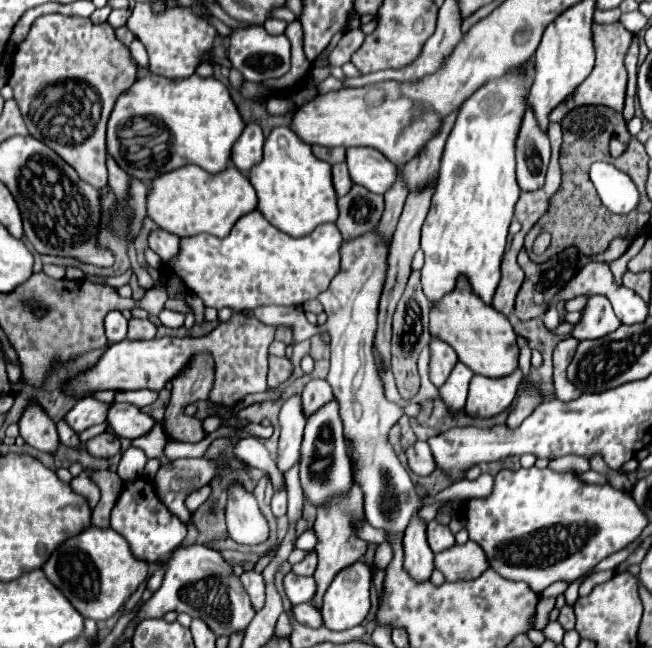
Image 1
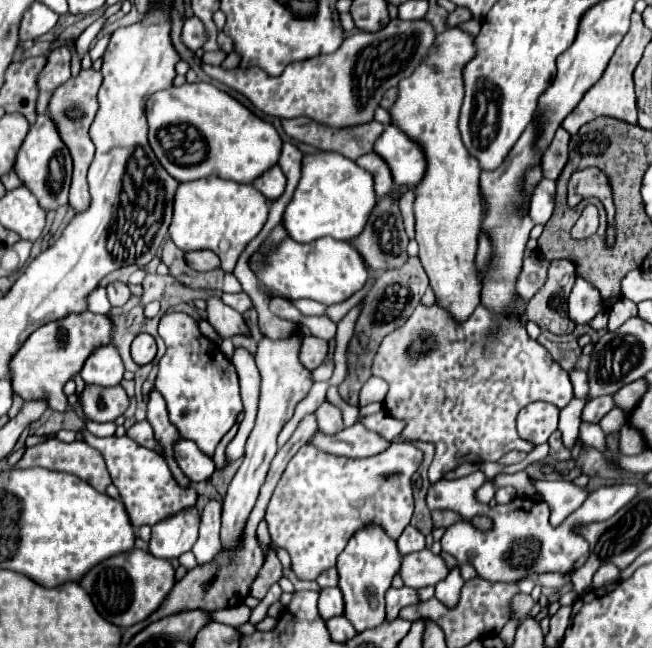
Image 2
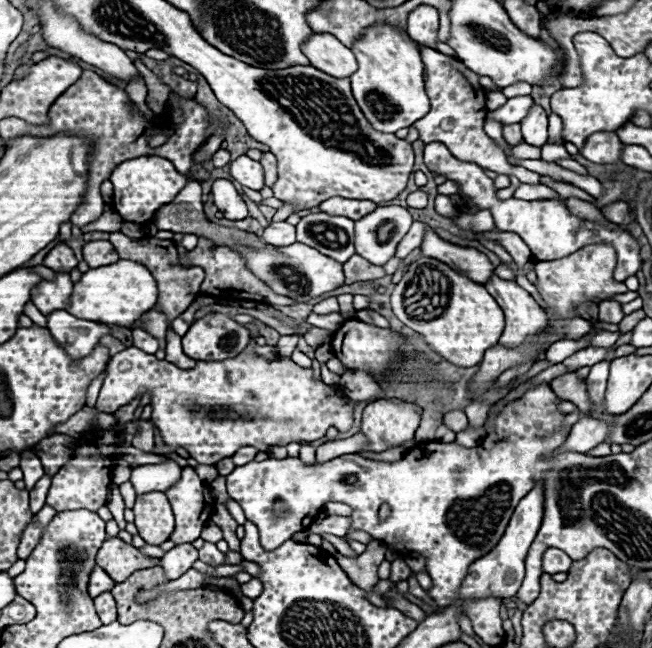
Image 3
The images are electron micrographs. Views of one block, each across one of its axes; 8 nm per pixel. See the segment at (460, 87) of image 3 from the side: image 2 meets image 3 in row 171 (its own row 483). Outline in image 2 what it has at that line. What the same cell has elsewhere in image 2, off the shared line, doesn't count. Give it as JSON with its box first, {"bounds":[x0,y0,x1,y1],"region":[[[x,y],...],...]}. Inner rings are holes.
{"bounds":[490,472,534,498],"region":[[[516,472],[516,474],[498,474],[490,480],[496,488],[504,488],[504,486],[514,486],[516,492],[522,498],[532,498],[534,496],[534,488],[530,486],[530,478],[526,472]]]}

